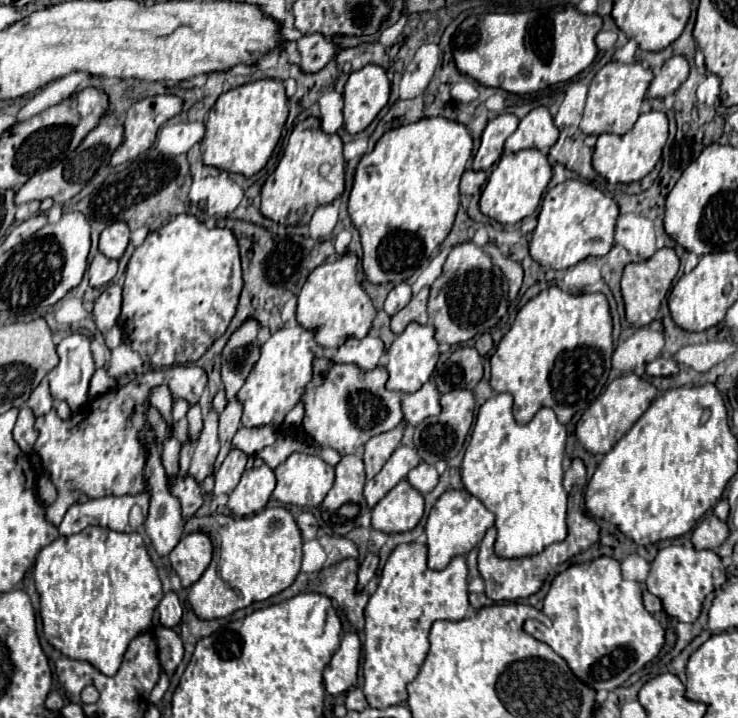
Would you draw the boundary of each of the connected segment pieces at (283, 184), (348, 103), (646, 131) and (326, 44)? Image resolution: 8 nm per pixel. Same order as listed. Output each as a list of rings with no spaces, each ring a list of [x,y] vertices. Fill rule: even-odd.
[[[305,118],[295,126],[289,136],[285,154],[277,170],[267,178],[261,190],[261,214],[273,222],[297,226],[299,222],[307,224],[311,214],[325,204],[337,200],[345,190],[345,160],[343,160],[343,142],[337,134],[325,134],[321,130],[319,118]],[[329,164],[329,172],[323,176],[321,166]],[[303,208],[303,218],[297,216],[297,210]]]
[[[365,66],[353,72],[345,84],[345,130],[349,134],[363,132],[389,102],[391,84],[381,66]]]
[[[647,112],[641,114],[639,120],[635,122],[633,130],[617,136],[617,134],[601,134],[595,150],[593,150],[593,168],[607,178],[607,182],[611,184],[629,184],[629,182],[639,182],[641,178],[645,178],[655,164],[661,158],[661,150],[665,146],[665,130],[667,130],[667,116],[663,112]]]
[[[321,34],[301,36],[297,40],[297,48],[299,48],[299,56],[301,56],[299,68],[301,68],[301,72],[307,72],[307,74],[313,74],[313,72],[325,68],[325,64],[337,52],[335,44],[327,38],[323,38]]]

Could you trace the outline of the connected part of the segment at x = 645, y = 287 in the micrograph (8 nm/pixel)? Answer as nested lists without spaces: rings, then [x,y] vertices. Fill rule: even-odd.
[[[661,248],[655,252],[653,258],[637,264],[629,264],[623,272],[621,280],[621,292],[625,300],[625,312],[627,312],[627,322],[633,326],[647,326],[651,324],[661,308],[663,298],[667,296],[675,276],[679,272],[679,258],[673,248]]]

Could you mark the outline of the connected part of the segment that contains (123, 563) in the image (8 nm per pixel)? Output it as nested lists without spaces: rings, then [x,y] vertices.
[[[87,526],[83,532],[87,534],[79,532],[71,536],[59,536],[37,556],[33,578],[41,598],[43,634],[47,642],[63,656],[85,660],[105,676],[115,676],[129,642],[135,636],[151,630],[153,610],[163,598],[163,588],[141,534],[123,534],[101,526]]]

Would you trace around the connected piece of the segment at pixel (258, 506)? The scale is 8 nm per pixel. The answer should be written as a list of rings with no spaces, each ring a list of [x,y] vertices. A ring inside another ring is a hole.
[[[267,464],[251,468],[241,476],[241,482],[229,494],[227,506],[235,516],[255,514],[265,508],[273,488],[275,488],[275,474]]]

